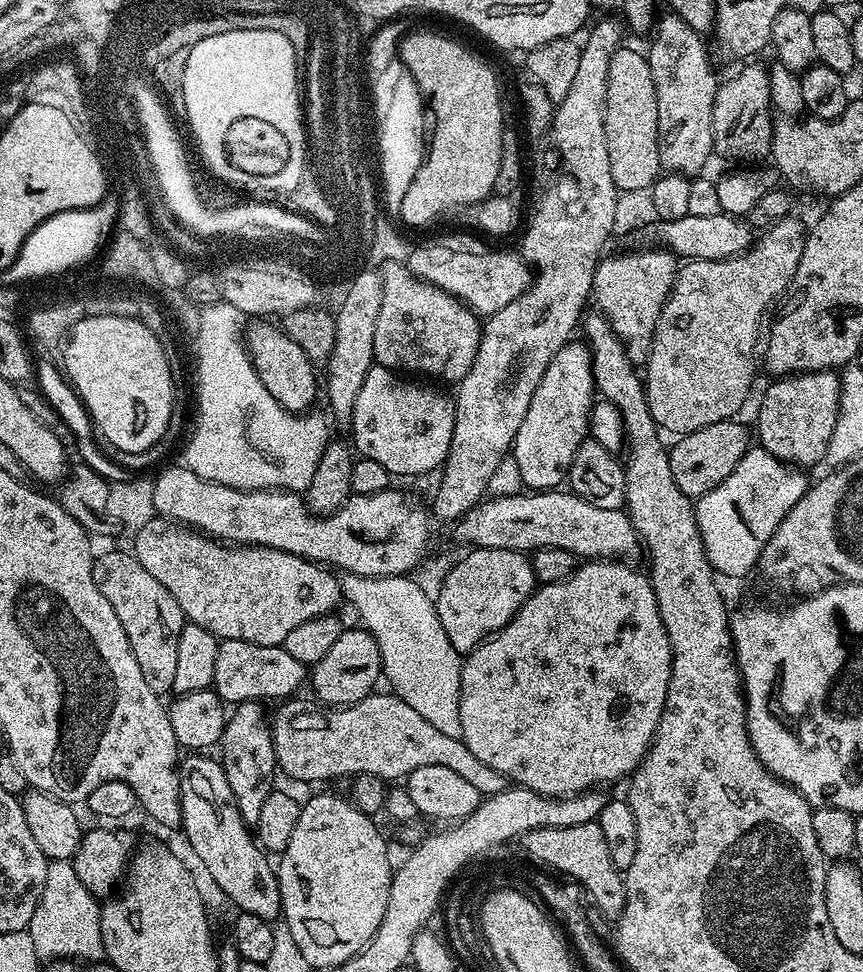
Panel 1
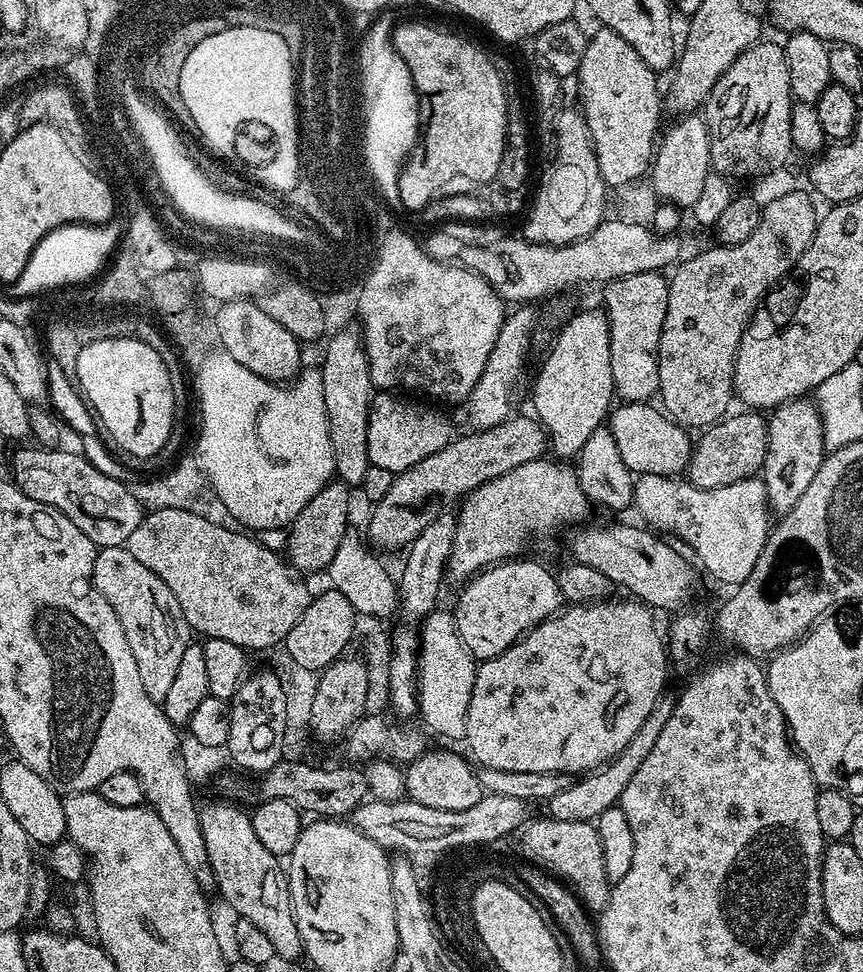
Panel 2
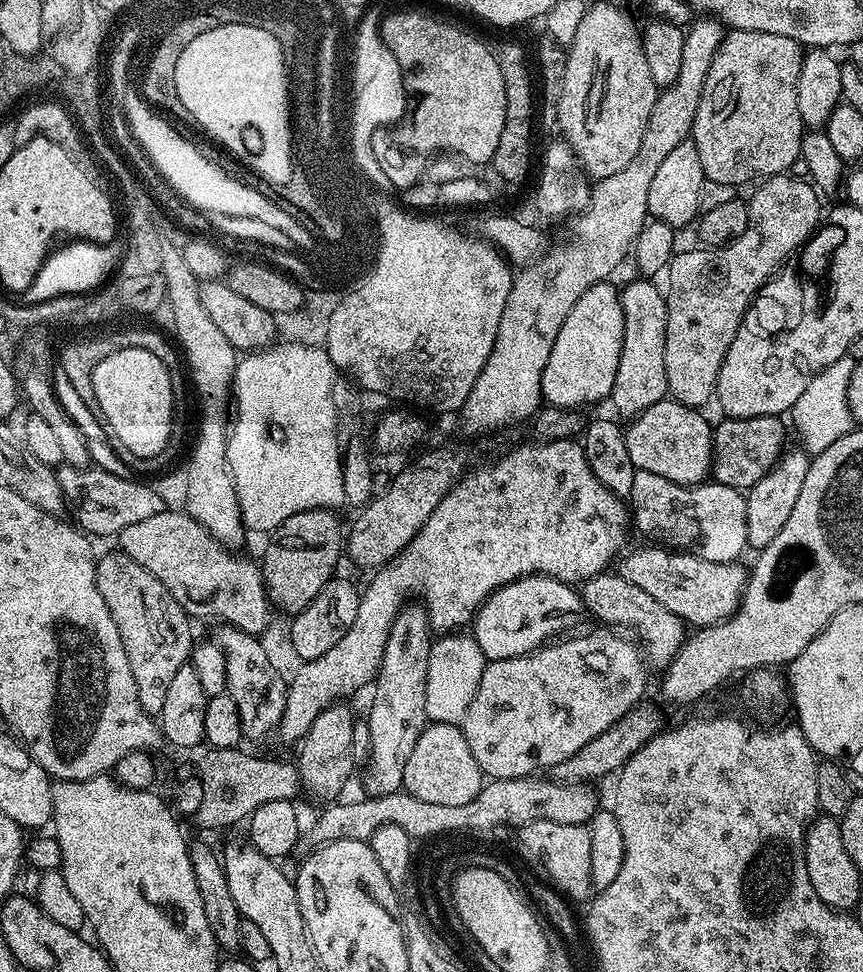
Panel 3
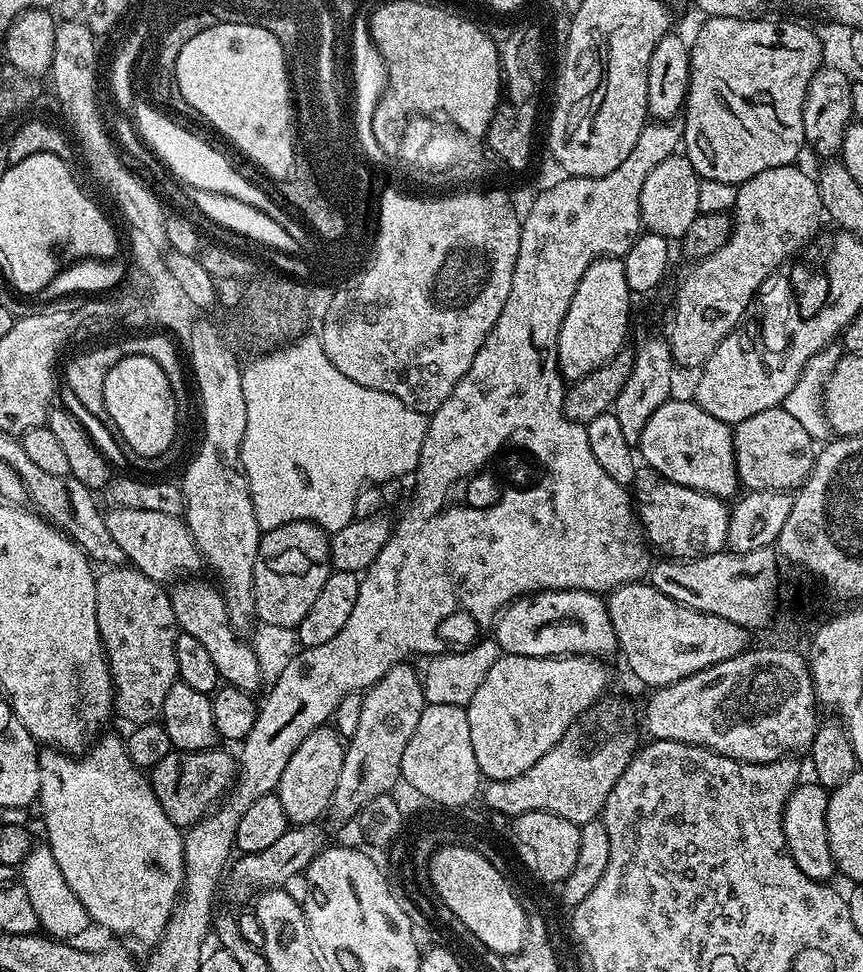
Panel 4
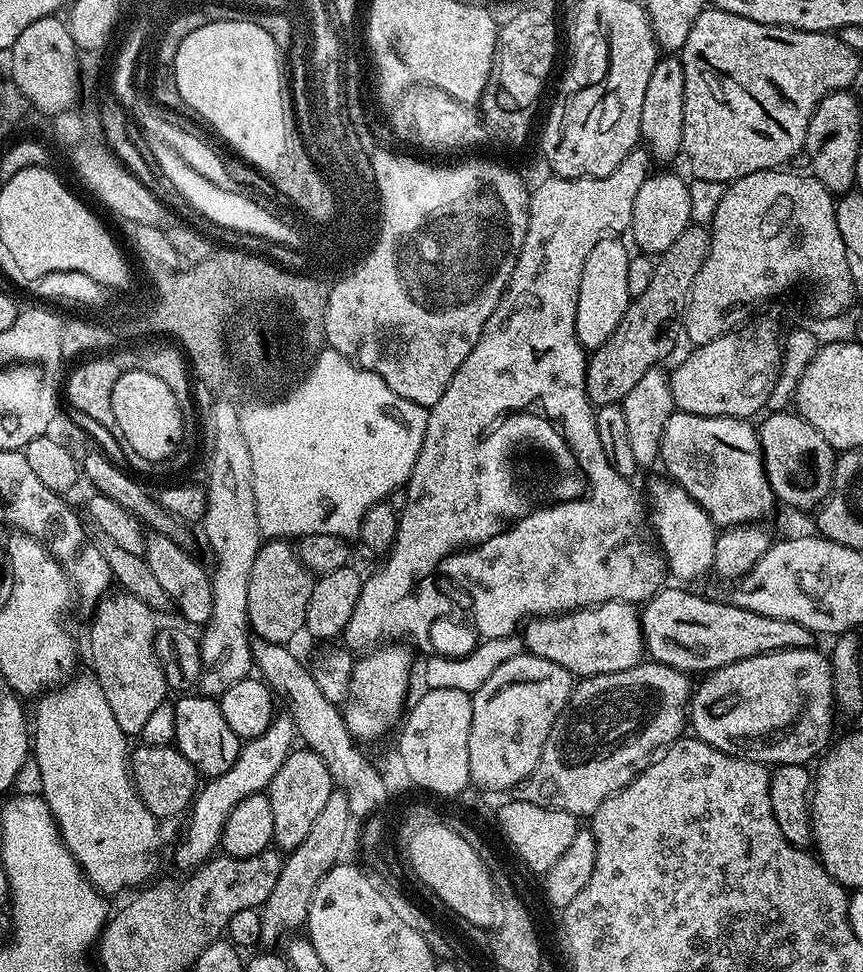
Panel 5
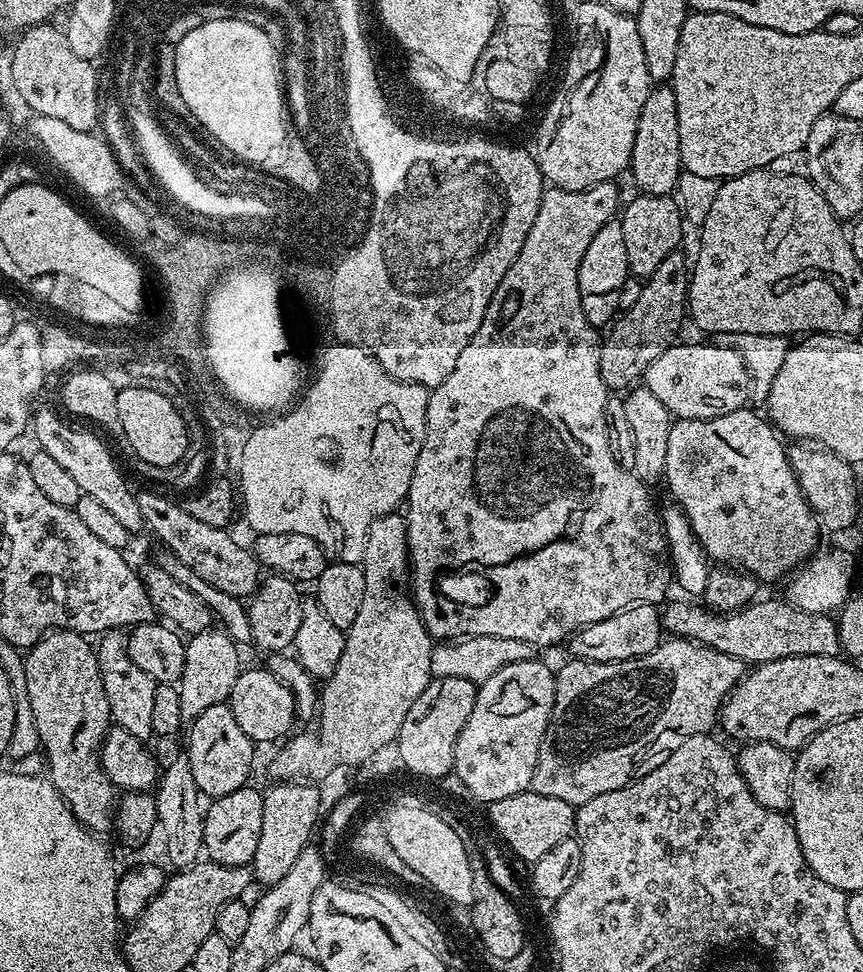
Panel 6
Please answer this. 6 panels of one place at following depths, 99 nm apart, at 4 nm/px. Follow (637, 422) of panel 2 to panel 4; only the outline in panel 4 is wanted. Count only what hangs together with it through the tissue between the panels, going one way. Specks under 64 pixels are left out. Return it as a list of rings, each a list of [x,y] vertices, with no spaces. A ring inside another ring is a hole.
[[[670,398],[646,422],[638,445],[638,456],[665,480],[721,498],[735,497],[741,487],[736,477],[733,429],[711,416],[700,405],[688,400]]]

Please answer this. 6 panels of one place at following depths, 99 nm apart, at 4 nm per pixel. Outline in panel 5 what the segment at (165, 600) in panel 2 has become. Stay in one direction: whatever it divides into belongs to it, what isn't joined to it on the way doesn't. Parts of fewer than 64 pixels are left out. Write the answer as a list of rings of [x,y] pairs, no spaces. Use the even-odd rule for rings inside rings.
[[[123,590],[105,595],[95,605],[94,611],[96,617],[92,620],[92,633],[88,636],[88,648],[92,651],[91,675],[94,683],[102,686],[102,694],[106,694],[106,702],[110,702],[110,714],[114,714],[118,726],[122,726],[124,735],[139,737],[150,714],[165,703],[167,696],[164,695],[170,692],[156,657],[157,617],[146,602],[138,602],[138,598]]]

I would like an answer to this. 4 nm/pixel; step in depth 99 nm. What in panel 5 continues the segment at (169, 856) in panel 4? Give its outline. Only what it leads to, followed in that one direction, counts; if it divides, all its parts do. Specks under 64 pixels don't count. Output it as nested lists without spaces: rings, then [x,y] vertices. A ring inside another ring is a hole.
[[[87,675],[80,676],[77,678],[77,680],[69,679],[67,682],[61,683],[59,687],[57,687],[55,690],[49,690],[43,695],[39,697],[35,701],[36,704],[36,717],[31,717],[30,724],[31,727],[34,729],[34,739],[31,741],[30,748],[31,751],[34,753],[34,760],[36,756],[36,772],[38,775],[40,775],[40,788],[38,788],[39,795],[44,797],[44,801],[48,804],[48,809],[51,810],[52,816],[54,819],[56,819],[56,826],[60,829],[60,836],[64,839],[64,845],[67,846],[67,848],[70,850],[70,854],[80,863],[80,869],[84,871],[84,877],[87,878],[88,881],[91,882],[92,887],[96,889],[97,892],[101,894],[109,894],[108,892],[120,892],[123,890],[124,887],[127,886],[127,884],[132,884],[135,882],[135,880],[144,880],[147,881],[149,877],[148,875],[151,874],[152,871],[155,870],[156,864],[156,851],[160,848],[160,828],[158,825],[157,817],[152,816],[150,814],[150,810],[146,810],[146,806],[142,802],[142,798],[138,798],[138,794],[136,793],[136,787],[132,784],[132,774],[130,771],[130,740],[129,737],[124,735],[124,731],[122,730],[122,726],[118,726],[118,722],[114,719],[114,714],[110,714],[110,702],[106,702],[106,694],[102,694],[102,686],[98,686],[95,684]]]

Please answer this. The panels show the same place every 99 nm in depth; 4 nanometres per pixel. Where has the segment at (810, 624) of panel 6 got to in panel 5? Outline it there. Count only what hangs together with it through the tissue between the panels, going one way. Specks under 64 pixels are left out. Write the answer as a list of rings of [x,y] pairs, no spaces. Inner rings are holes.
[[[676,587],[680,588],[661,588],[639,609],[644,647],[655,663],[689,674],[707,674],[751,656],[781,652],[783,648],[806,648],[813,643],[813,633],[798,622],[754,614],[723,599],[707,600],[696,592],[687,592],[687,587]]]

